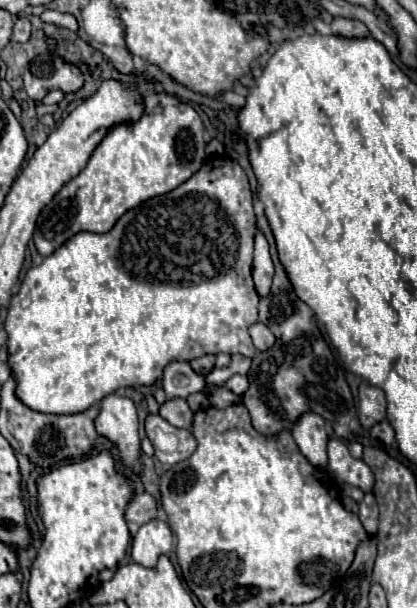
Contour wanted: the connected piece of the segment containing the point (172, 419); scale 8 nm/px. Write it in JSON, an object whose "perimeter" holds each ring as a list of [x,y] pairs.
{"perimeter":[[[174,398],[174,400],[168,400],[162,408],[160,408],[160,416],[164,420],[168,420],[172,426],[176,428],[186,428],[190,430],[192,428],[192,422],[194,422],[194,412],[190,410],[188,402],[184,398]]]}

